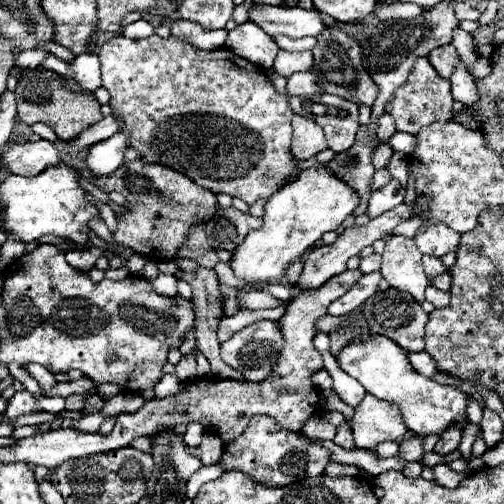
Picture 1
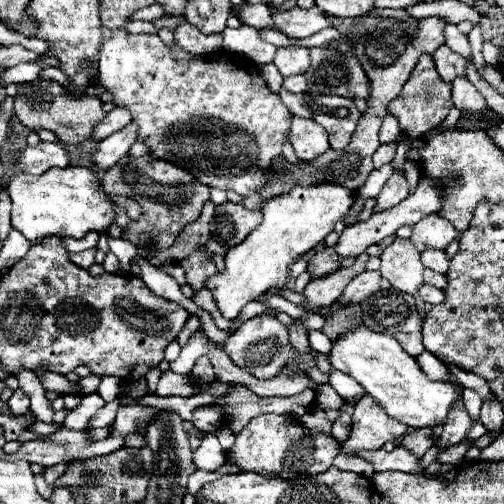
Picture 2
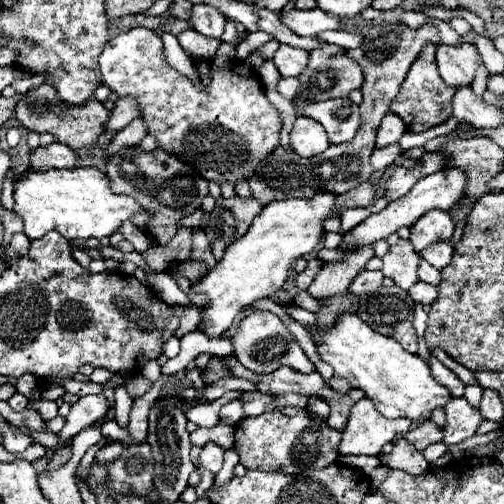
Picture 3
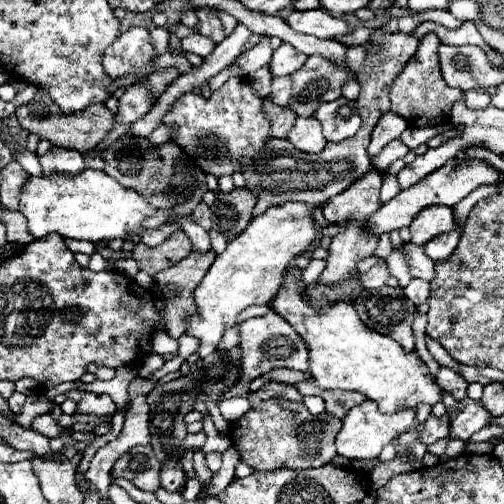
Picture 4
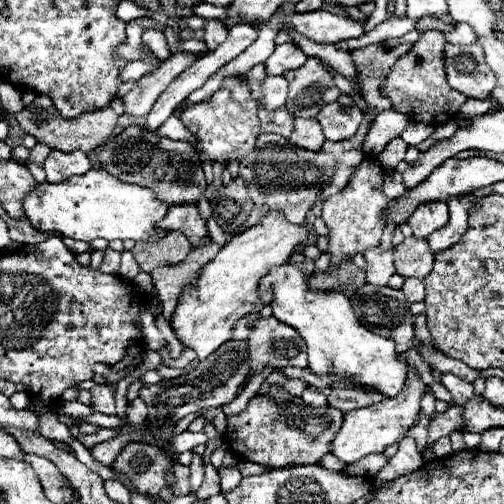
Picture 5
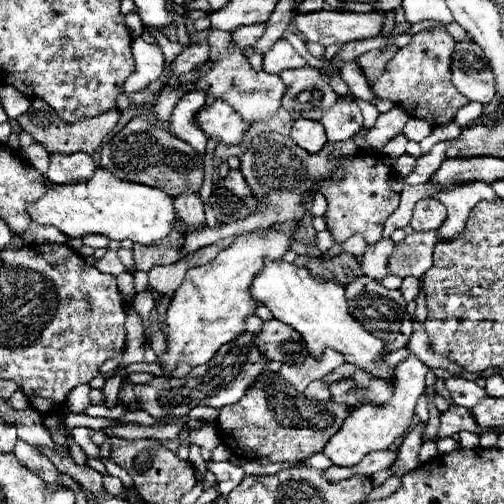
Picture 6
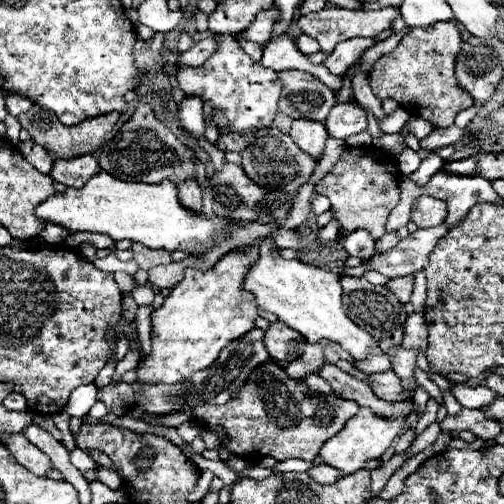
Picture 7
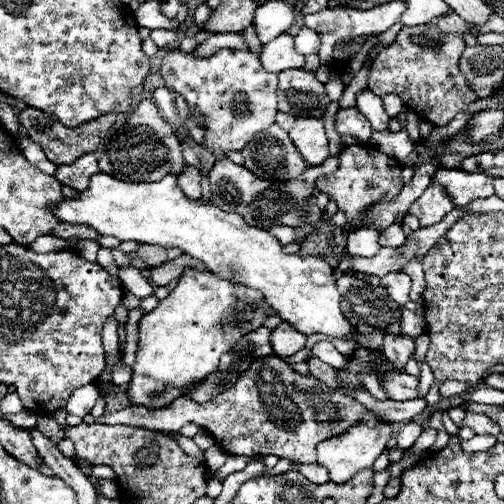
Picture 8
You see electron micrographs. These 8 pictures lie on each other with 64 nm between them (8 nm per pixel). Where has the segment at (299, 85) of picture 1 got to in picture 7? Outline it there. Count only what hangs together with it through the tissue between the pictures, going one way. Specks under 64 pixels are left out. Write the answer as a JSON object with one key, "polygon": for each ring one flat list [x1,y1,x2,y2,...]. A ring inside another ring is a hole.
{"polygon":[[220,36,220,48,210,60,206,60,202,66,176,66,174,76,186,96,198,96,204,104,210,104,212,110,222,110,226,114,228,128,220,136,246,136,256,128,266,128,276,118,282,90,276,72,254,62,240,48,234,36]]}

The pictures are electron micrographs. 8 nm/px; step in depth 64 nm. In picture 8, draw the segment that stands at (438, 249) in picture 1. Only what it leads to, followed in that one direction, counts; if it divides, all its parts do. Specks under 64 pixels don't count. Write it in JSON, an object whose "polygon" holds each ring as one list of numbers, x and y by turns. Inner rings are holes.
{"polygon":[[432,182,424,190,424,194,410,206,410,214,414,214,420,220,420,226,432,226,440,222,452,208,454,208,454,202,448,196,446,188]]}

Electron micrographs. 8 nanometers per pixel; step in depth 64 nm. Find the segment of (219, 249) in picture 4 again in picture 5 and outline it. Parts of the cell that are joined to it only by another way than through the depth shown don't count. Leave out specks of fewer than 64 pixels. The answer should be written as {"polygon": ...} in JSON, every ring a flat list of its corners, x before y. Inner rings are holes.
{"polygon":[[210,218,206,222,208,234,211,236,212,241,218,244,225,245,227,243,227,234,220,228,217,222]]}

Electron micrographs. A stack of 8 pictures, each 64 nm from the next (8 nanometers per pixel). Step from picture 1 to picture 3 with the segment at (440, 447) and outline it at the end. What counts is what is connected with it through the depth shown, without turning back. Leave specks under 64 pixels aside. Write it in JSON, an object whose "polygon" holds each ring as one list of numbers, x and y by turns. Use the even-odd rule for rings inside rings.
{"polygon":[[450,398,444,410,446,410,446,432,444,432,446,444,460,444,466,438,474,436,480,422,484,420,480,408,470,406,466,398]]}

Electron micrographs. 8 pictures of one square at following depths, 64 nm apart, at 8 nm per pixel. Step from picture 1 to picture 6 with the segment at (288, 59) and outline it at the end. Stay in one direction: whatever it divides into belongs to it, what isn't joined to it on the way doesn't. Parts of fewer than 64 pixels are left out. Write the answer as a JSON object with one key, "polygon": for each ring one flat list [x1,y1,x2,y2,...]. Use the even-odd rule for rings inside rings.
{"polygon":[[280,38,266,54,264,54,264,70,272,74,280,74,288,68,306,68,308,62,292,48,292,44]]}

